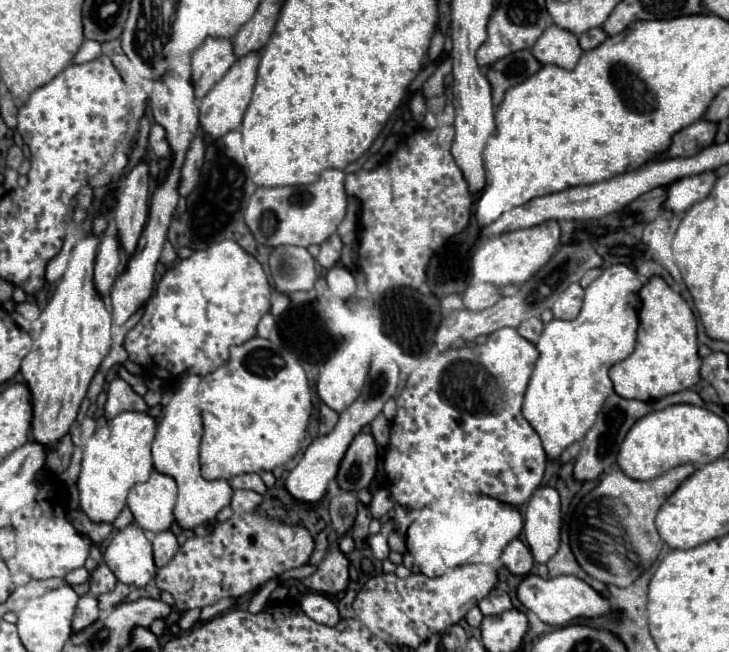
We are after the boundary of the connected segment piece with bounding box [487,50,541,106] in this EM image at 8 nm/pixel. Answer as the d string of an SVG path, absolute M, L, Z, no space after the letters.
M529 50L509 54L497 60L495 64L491 64L487 70L487 80L493 88L493 106L499 106L507 88L521 84L523 80L533 76L539 68L541 64L535 60L535 56Z

